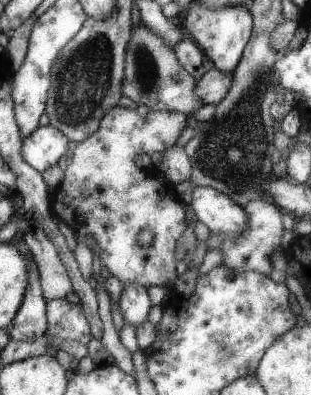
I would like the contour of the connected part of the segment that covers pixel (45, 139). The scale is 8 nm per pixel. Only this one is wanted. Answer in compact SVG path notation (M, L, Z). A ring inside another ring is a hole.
M51 125L38 126L33 134L24 138L24 148L21 150L21 156L30 167L33 167L37 172L43 173L48 166L54 166L58 162L58 158L66 150L68 150L68 138L60 130Z

